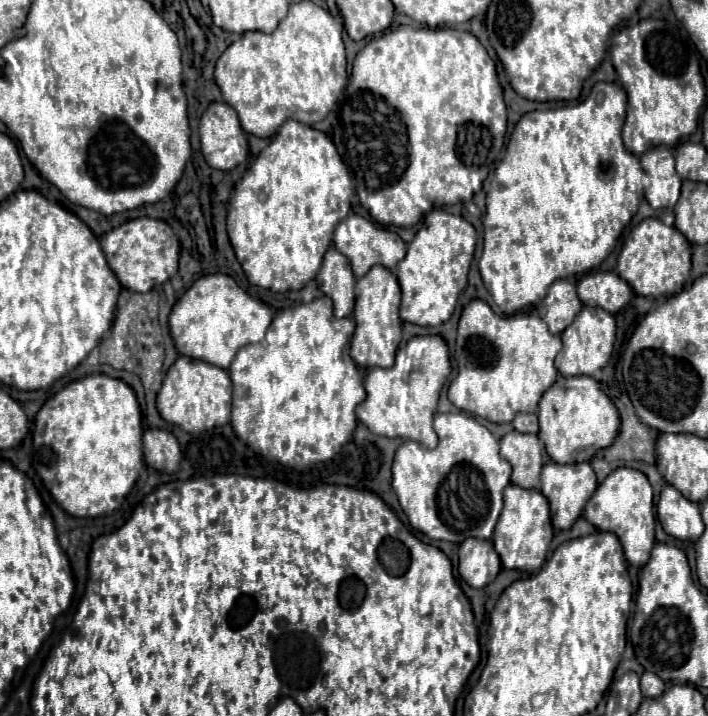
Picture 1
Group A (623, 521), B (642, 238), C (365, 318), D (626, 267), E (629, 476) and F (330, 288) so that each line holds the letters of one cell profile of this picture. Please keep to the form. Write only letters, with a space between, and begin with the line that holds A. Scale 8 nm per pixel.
A E
B D
C
F

